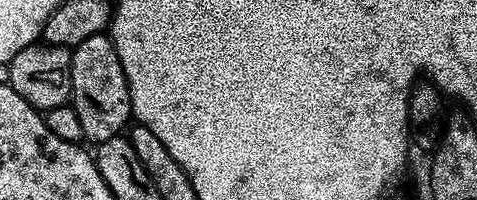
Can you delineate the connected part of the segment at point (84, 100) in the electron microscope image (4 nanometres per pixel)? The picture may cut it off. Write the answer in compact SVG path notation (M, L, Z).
M105 32L88 35L84 43L73 46L70 78L72 104L76 116L80 118L82 136L87 142L101 143L117 137L131 124L128 79L124 75L124 67L120 67L120 55L116 55L114 42Z

